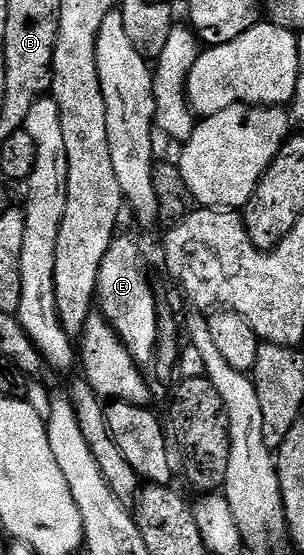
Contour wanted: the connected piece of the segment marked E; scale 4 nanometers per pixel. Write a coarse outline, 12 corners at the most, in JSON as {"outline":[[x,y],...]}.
{"outline":[[130,237],[102,258],[94,304],[132,359],[158,352],[162,313]]}

